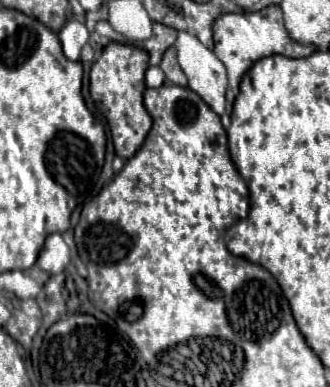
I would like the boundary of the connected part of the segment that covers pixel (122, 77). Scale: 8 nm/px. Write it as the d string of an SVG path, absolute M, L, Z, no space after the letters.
M110 43L90 69L90 95L110 125L114 149L122 159L130 159L152 127L152 117L144 107L144 73L148 69L148 53L134 45Z

